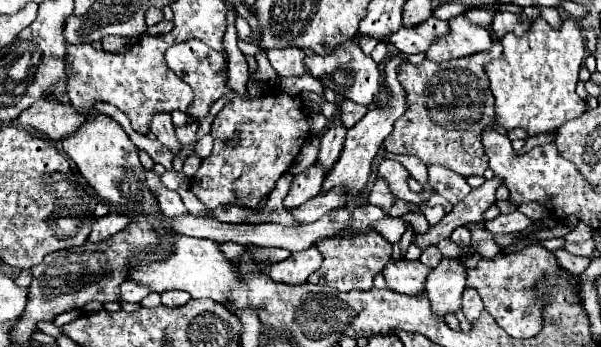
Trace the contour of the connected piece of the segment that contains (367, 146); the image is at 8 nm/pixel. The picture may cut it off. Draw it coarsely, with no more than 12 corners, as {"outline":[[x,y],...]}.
{"outline":[[384,63],[386,103],[348,129],[322,191],[346,187],[348,207],[366,187],[382,141],[406,113],[398,67]]}

